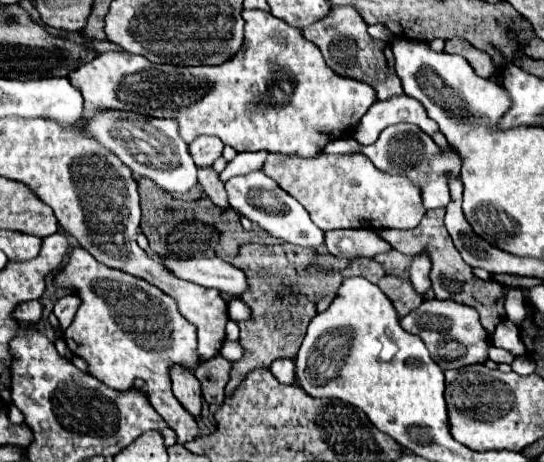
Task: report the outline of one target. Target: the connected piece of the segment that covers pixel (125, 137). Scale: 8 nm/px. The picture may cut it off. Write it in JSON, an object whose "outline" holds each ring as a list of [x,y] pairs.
{"outline":[[[99,111],[87,121],[87,131],[95,135],[103,147],[115,153],[135,175],[155,181],[165,191],[187,193],[197,185],[195,163],[189,155],[187,143],[179,135],[177,121],[173,119],[153,119],[129,111]]]}

